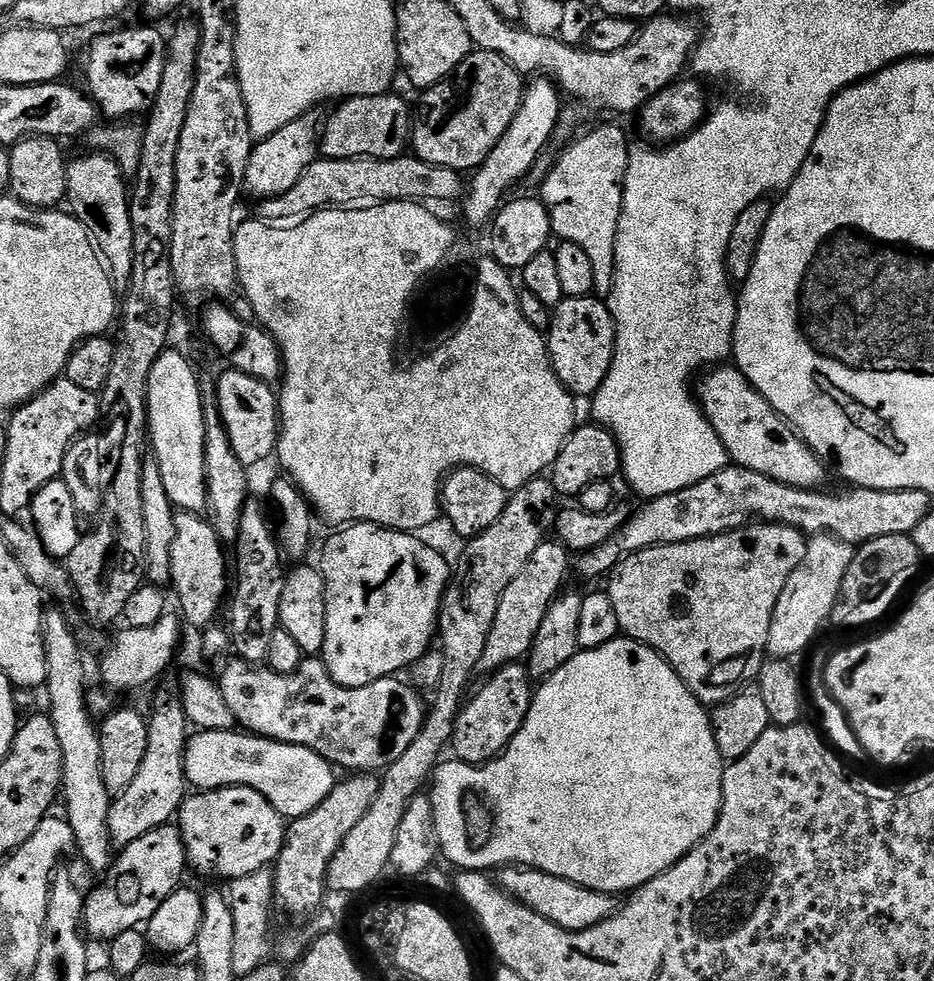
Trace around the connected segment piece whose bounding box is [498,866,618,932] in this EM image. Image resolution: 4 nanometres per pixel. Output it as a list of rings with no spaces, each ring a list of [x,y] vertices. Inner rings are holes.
[[[508,866],[499,873],[499,876],[500,887],[513,900],[534,910],[534,914],[542,914],[542,918],[554,922],[562,930],[571,932],[590,930],[590,926],[598,926],[598,922],[606,922],[606,918],[610,918],[618,908],[615,895],[578,886],[566,878],[558,878],[549,872],[539,872],[536,868]]]

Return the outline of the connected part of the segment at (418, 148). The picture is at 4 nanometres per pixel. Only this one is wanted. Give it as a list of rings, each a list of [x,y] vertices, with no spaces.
[[[472,51],[447,78],[423,93],[424,105],[413,123],[410,141],[415,159],[461,174],[479,168],[490,150],[498,146],[502,134],[510,130],[518,106],[522,106],[525,87],[525,77],[506,58]]]

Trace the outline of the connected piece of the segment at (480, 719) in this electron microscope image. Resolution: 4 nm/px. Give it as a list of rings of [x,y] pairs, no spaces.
[[[520,662],[506,665],[485,680],[488,681],[461,707],[450,745],[451,755],[455,759],[477,766],[496,759],[508,747],[514,734],[518,734],[518,730],[524,725],[534,695],[533,677]]]

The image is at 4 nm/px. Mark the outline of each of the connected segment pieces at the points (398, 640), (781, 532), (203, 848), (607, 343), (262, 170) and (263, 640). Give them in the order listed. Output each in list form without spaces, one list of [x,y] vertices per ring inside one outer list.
[[[354,524],[345,527],[337,536],[332,536],[324,544],[324,557],[318,561],[318,567],[324,585],[326,586],[326,638],[324,639],[324,650],[322,659],[328,667],[328,672],[344,688],[357,688],[366,686],[375,680],[387,680],[400,674],[400,671],[411,669],[412,665],[433,647],[434,637],[438,632],[438,621],[440,619],[440,605],[444,603],[444,591],[450,583],[450,564],[444,561],[440,552],[435,552],[428,544],[423,544],[416,534],[407,532],[394,532],[390,528],[379,528],[377,524]]]
[[[753,522],[746,528],[724,532],[720,536],[691,540],[681,544],[660,544],[656,548],[635,552],[633,556],[625,556],[624,561],[616,565],[607,577],[606,594],[610,598],[610,602],[614,604],[614,614],[618,614],[621,633],[627,639],[637,640],[638,643],[653,648],[679,674],[682,682],[697,696],[701,704],[705,706],[725,704],[730,698],[738,695],[745,686],[751,685],[757,679],[760,668],[766,661],[768,635],[770,634],[770,622],[774,618],[774,606],[778,606],[778,598],[782,594],[790,574],[794,574],[794,570],[802,562],[807,549],[808,540],[805,533],[800,532],[797,528],[791,528],[785,524]]]
[[[232,786],[189,795],[179,810],[178,827],[189,865],[204,876],[221,876],[231,882],[275,865],[284,848],[286,820],[258,790]]]
[[[595,295],[572,296],[560,301],[551,313],[552,325],[546,333],[552,373],[573,397],[591,398],[606,382],[616,349],[616,323],[607,303]]]
[[[301,118],[282,126],[278,134],[267,136],[253,147],[250,162],[246,166],[244,192],[256,200],[272,200],[275,196],[287,197],[298,186],[302,174],[318,159],[318,132],[308,125],[307,119]]]
[[[250,498],[244,504],[240,529],[234,541],[236,547],[236,566],[234,562],[234,587],[230,592],[230,608],[232,604],[232,628],[230,627],[230,640],[236,644],[236,652],[241,661],[256,666],[267,661],[270,650],[270,640],[280,628],[280,603],[282,602],[282,586],[286,568],[280,565],[282,561],[282,549],[278,543],[277,533],[274,531],[274,524],[268,521],[268,512],[256,501]]]

